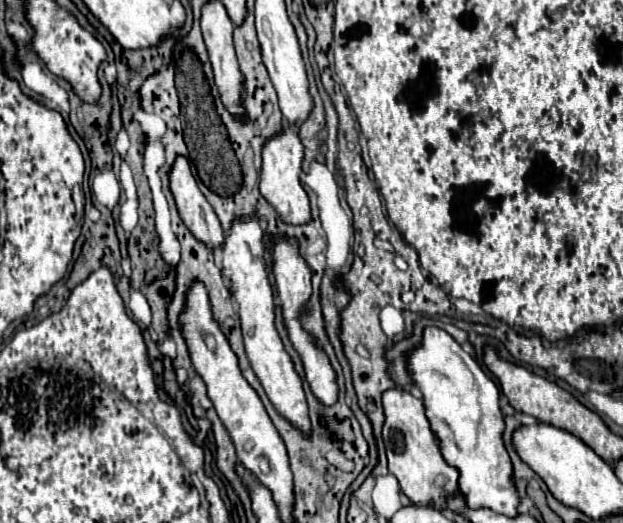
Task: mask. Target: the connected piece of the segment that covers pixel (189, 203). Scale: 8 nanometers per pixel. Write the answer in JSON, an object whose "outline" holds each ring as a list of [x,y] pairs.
{"outline":[[[181,154],[175,158],[175,162],[171,166],[169,188],[175,196],[179,216],[183,218],[187,228],[193,232],[193,236],[197,240],[205,242],[213,250],[221,248],[223,228],[219,224],[219,218],[213,212],[211,204],[201,194],[195,178],[189,170],[189,162]]]}

